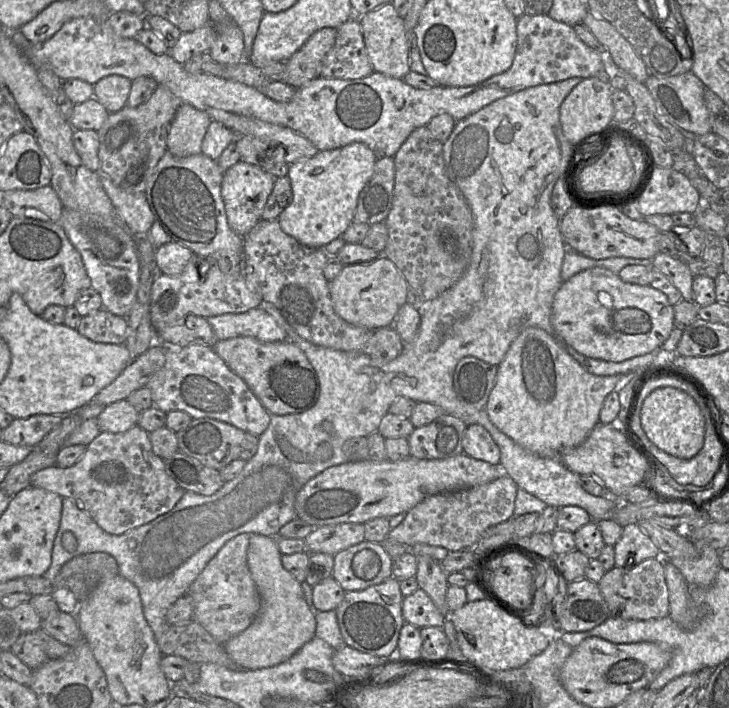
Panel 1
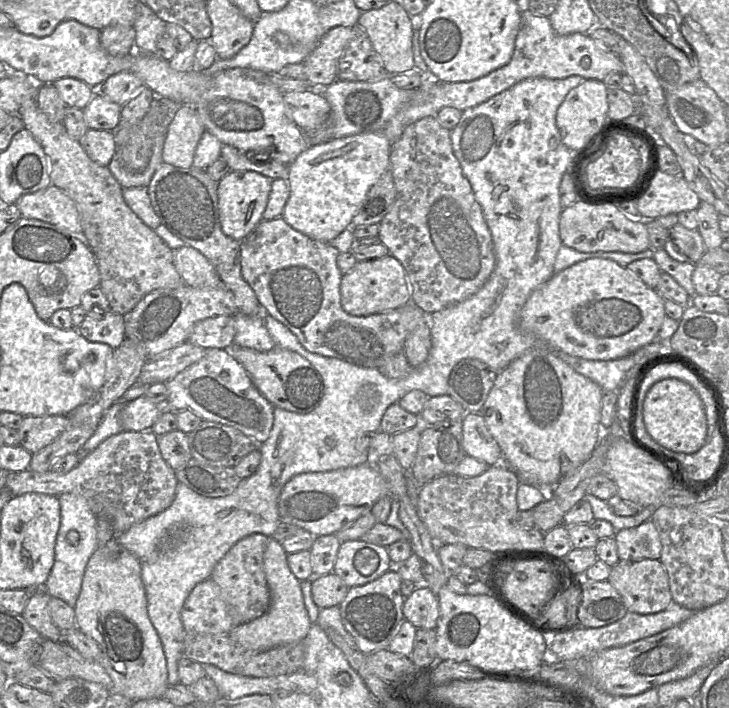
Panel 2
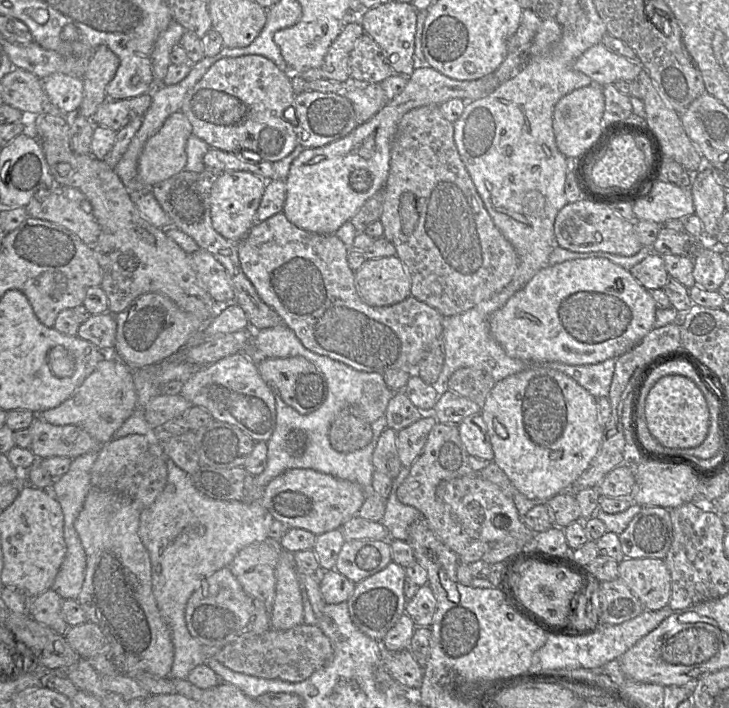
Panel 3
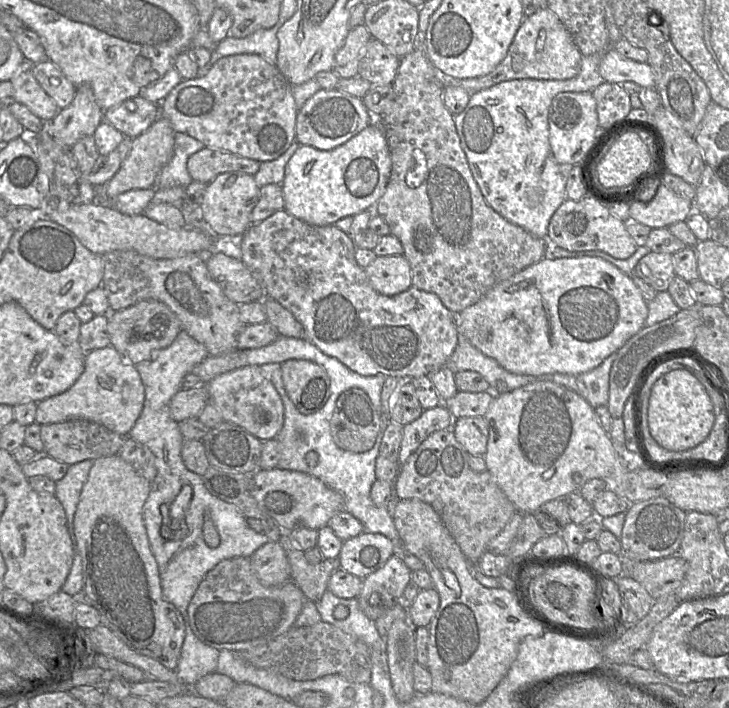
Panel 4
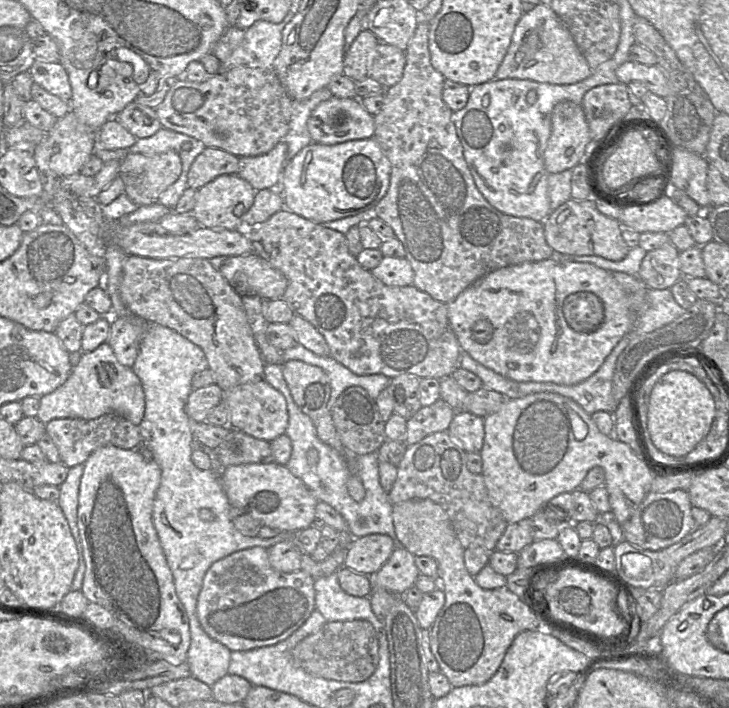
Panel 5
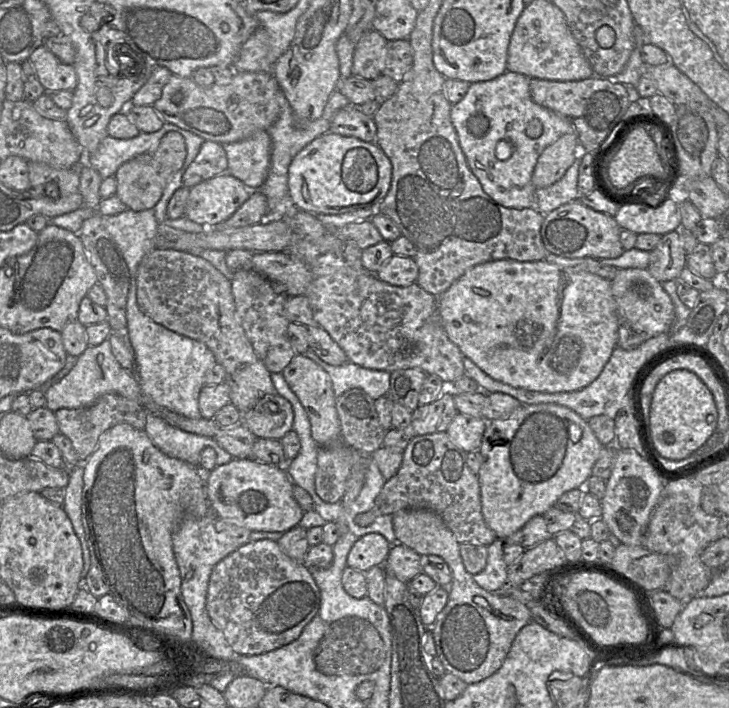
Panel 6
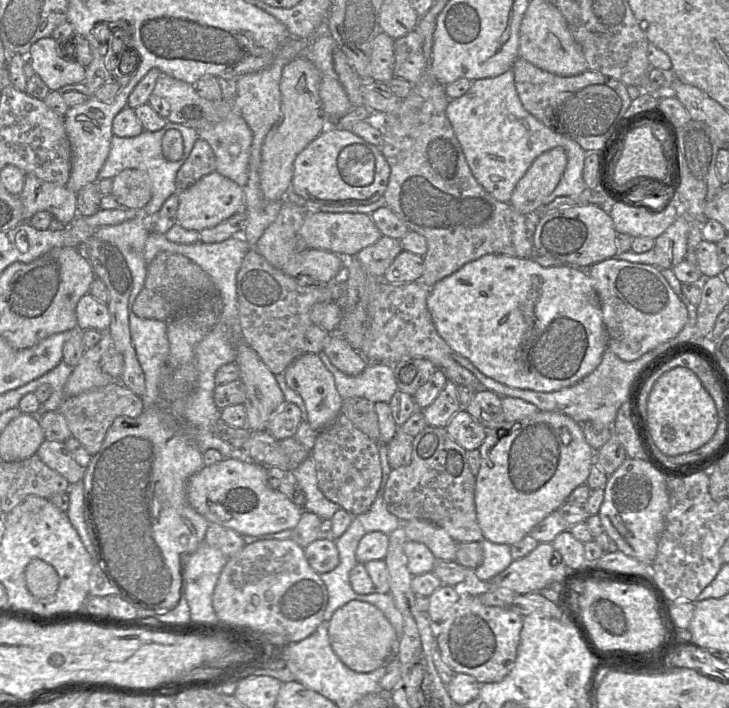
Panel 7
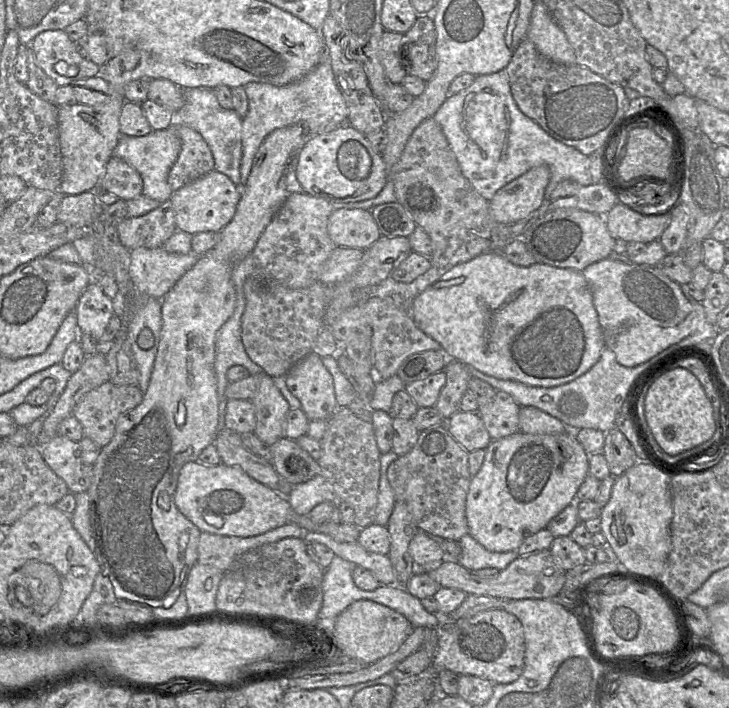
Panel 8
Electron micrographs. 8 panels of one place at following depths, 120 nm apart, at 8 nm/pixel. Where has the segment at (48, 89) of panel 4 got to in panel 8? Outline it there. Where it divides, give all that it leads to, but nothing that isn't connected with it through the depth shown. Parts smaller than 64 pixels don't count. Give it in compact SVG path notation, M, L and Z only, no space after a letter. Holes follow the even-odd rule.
M64 30L39 33L31 42L37 65L58 87L97 76L100 67L86 58Z

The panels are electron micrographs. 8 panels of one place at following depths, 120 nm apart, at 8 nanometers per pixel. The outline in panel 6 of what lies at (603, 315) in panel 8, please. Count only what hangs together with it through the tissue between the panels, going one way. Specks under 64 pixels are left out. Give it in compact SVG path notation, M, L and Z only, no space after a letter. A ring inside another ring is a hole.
M618 269L611 280L611 292L618 318L618 347L633 350L652 337L669 332L675 319L674 305L661 283L649 273L648 269Z

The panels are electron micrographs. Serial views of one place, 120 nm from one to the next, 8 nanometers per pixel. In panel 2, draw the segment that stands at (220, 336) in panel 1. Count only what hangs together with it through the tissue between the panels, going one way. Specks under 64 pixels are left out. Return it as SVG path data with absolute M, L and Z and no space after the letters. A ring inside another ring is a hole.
M233 315L235 321L234 344L261 352L272 350L276 344L265 327L262 316Z

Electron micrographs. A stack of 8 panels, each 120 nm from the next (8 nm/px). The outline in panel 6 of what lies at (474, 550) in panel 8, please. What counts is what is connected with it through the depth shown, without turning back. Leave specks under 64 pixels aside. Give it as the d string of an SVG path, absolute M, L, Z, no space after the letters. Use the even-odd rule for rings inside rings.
M496 539L488 548L486 567L473 576L477 584L488 592L496 592L507 582L508 566L504 561L504 541Z

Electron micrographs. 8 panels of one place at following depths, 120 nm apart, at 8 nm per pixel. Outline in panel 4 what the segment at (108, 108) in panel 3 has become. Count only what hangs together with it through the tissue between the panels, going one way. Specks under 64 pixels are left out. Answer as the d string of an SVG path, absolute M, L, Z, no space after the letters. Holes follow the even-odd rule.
M141 95L110 107L103 114L104 121L131 139L146 131L159 116L159 105Z

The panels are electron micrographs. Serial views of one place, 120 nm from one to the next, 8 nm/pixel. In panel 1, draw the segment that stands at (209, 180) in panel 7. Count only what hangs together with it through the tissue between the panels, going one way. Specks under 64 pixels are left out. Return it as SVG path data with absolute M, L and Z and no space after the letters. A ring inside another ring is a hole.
M238 162L224 173L221 195L228 224L239 236L244 237L262 219L262 212L273 190L275 179L261 168L245 162Z

